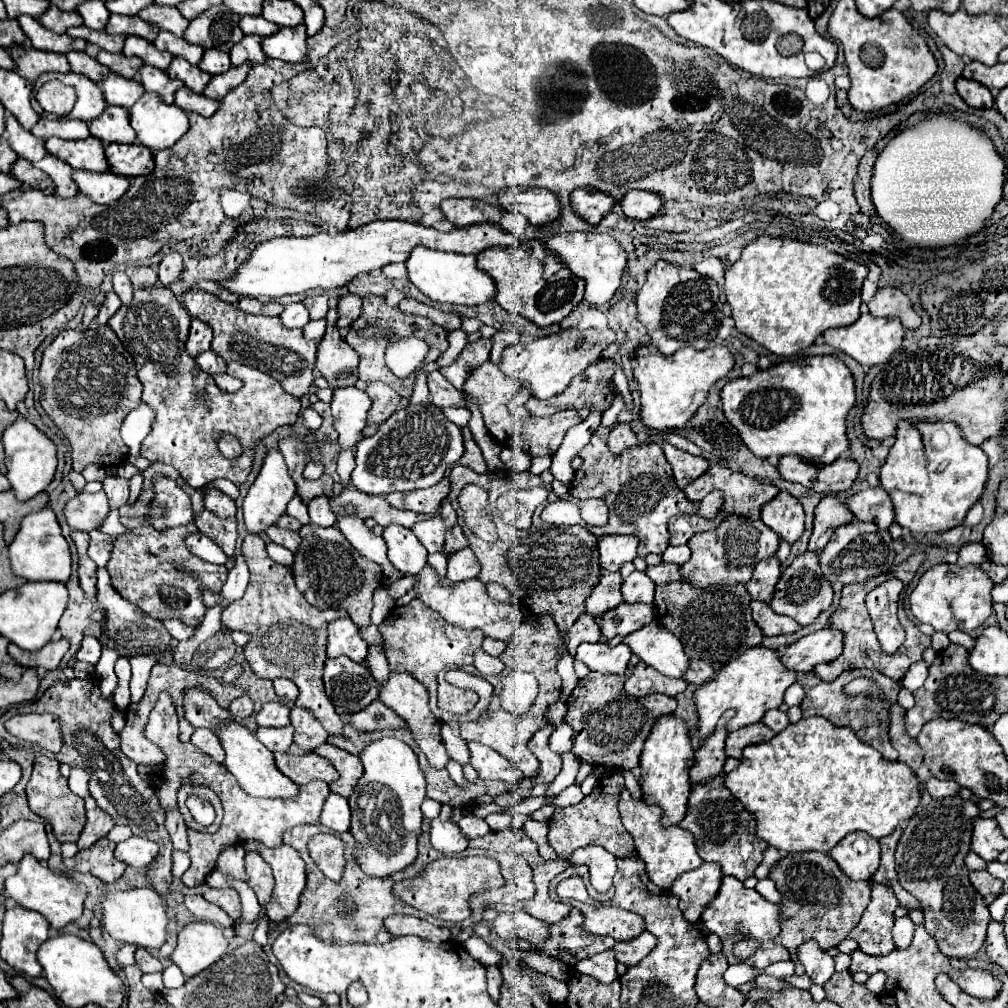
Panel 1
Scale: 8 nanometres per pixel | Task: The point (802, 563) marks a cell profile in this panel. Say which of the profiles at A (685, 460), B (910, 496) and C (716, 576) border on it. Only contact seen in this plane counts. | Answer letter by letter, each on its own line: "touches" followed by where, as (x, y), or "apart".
A: apart
B: apart
C: apart

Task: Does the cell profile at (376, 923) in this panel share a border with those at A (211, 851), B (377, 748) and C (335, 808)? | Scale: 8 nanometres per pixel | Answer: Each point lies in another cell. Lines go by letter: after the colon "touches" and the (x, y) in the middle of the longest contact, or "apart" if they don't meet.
A: touches (296, 825)
B: touches (398, 871)
C: touches (324, 826)

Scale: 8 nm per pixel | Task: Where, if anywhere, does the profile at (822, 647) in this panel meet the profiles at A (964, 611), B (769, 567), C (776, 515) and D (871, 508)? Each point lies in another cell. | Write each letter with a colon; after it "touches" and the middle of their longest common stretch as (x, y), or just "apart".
A: apart
B: apart
C: apart
D: apart

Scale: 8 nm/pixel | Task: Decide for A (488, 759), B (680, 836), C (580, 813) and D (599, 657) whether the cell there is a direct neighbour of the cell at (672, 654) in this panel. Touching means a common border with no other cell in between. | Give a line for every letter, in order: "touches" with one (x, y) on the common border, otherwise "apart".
A: apart
B: apart
C: apart
D: touches (628, 648)

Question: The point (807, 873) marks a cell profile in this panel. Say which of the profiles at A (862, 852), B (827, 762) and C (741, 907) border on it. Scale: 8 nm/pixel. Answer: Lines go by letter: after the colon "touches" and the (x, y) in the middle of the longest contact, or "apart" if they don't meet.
A: touches (844, 871)
B: touches (806, 851)
C: touches (778, 933)

